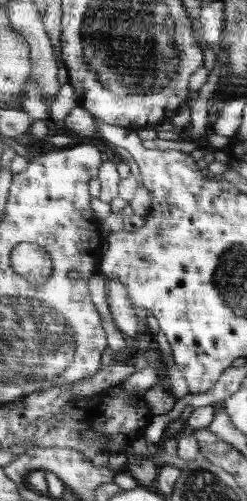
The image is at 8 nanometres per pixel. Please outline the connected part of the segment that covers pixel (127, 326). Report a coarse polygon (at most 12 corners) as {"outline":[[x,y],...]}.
{"outline":[[106,280],[106,294],[114,324],[127,337],[143,327],[126,286]]}

